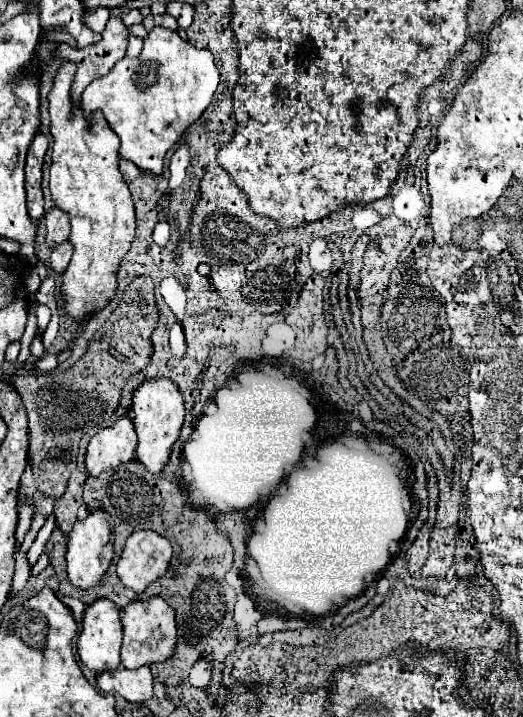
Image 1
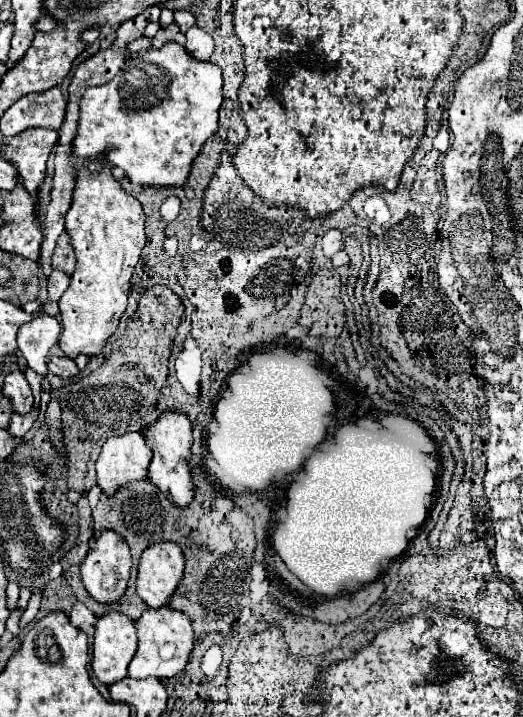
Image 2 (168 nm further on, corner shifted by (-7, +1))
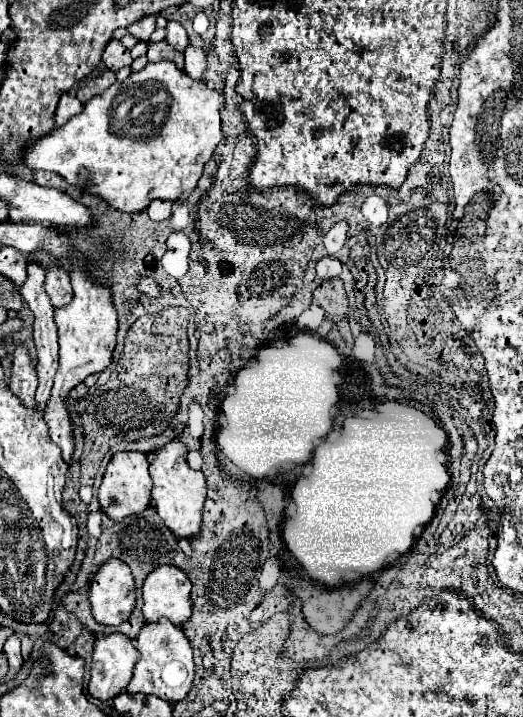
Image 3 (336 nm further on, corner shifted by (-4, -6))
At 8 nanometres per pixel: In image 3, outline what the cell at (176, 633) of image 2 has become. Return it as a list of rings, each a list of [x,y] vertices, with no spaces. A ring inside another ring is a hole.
[[[171,621],[145,623],[135,639],[135,649],[139,651],[139,661],[133,669],[133,679],[127,685],[129,693],[151,693],[165,701],[181,701],[193,683],[193,649],[179,625]]]

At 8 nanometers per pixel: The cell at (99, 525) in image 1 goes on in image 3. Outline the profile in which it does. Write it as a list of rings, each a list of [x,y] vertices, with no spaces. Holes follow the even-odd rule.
[[[111,557],[97,569],[89,589],[91,611],[101,625],[119,625],[135,609],[135,581],[129,565]]]

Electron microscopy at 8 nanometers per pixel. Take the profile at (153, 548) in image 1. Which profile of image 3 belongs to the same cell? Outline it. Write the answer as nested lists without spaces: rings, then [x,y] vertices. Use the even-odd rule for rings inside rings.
[[[159,565],[143,581],[143,617],[147,623],[155,623],[167,617],[175,625],[181,625],[191,615],[191,581],[175,565]]]

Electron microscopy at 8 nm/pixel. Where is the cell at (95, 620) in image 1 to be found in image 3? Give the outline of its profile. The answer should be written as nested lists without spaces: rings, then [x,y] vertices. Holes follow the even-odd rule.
[[[111,633],[97,637],[91,661],[91,681],[87,687],[89,695],[109,701],[125,691],[137,659],[139,653],[127,635]]]

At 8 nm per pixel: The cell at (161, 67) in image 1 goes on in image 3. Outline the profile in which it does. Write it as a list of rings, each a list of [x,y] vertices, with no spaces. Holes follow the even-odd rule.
[[[171,61],[147,63],[141,71],[131,73],[129,79],[121,83],[117,81],[99,97],[87,101],[83,111],[71,117],[63,127],[57,127],[43,139],[31,143],[25,153],[25,165],[35,171],[45,169],[59,173],[71,185],[87,187],[91,193],[97,193],[115,209],[127,213],[147,209],[153,199],[177,201],[195,189],[203,165],[211,159],[217,143],[221,141],[219,99],[219,93],[207,87],[205,81],[191,79]],[[135,103],[143,103],[143,113],[133,109]]]

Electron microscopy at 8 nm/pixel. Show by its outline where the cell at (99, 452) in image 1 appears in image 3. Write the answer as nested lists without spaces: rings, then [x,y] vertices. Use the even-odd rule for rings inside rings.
[[[137,451],[115,453],[105,469],[99,487],[101,509],[109,517],[127,517],[131,513],[143,511],[149,505],[149,501],[151,501],[151,475],[149,475],[149,461],[145,453],[137,453]]]

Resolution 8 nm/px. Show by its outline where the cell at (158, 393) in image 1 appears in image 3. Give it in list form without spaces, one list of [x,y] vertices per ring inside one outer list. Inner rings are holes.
[[[173,439],[165,447],[157,449],[153,453],[151,461],[151,477],[153,477],[153,491],[151,491],[151,505],[157,509],[165,525],[177,535],[177,537],[193,537],[199,533],[201,527],[201,509],[207,497],[205,489],[205,475],[201,471],[195,471],[187,465],[187,447]]]

